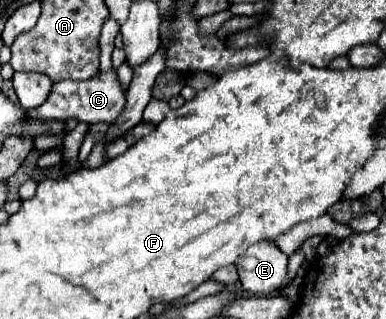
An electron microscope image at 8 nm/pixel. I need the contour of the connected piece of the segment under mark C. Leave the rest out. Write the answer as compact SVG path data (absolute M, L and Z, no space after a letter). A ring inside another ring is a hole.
M99 73L97 77L91 77L87 81L57 81L53 83L51 95L49 99L37 107L37 109L29 109L29 117L37 117L37 119L59 119L59 121L67 121L71 117L75 117L77 121L85 121L85 123L99 123L99 121L107 121L107 123L115 123L115 119L119 117L119 113L125 107L125 93L121 91L121 85L117 81L117 73Z

